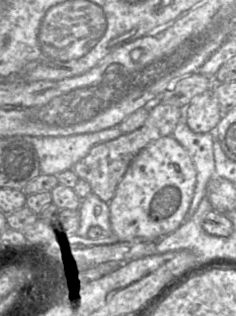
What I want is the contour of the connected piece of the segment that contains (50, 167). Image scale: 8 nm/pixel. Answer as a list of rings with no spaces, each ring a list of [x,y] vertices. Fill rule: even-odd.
[[[118,126],[94,133],[60,137],[24,137],[32,144],[40,165],[41,174],[57,175],[71,168],[96,145],[123,135]]]

